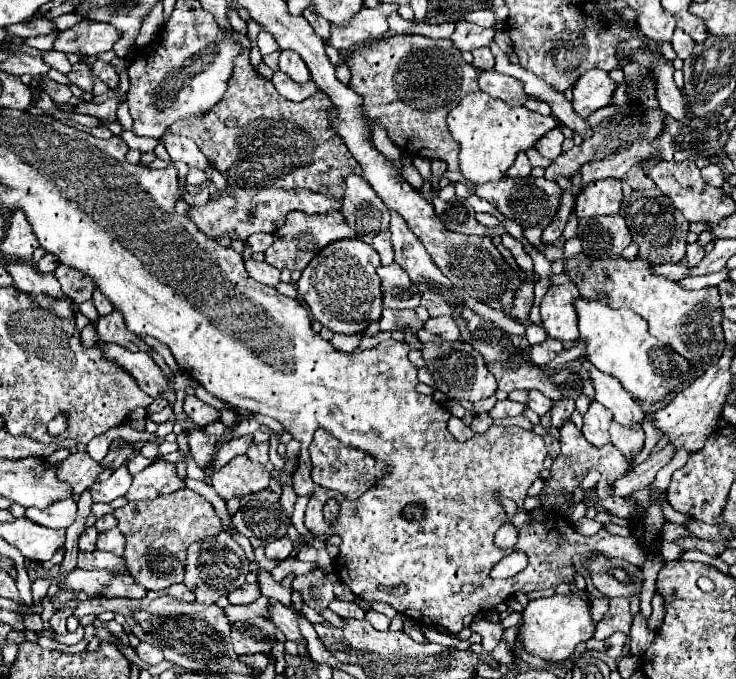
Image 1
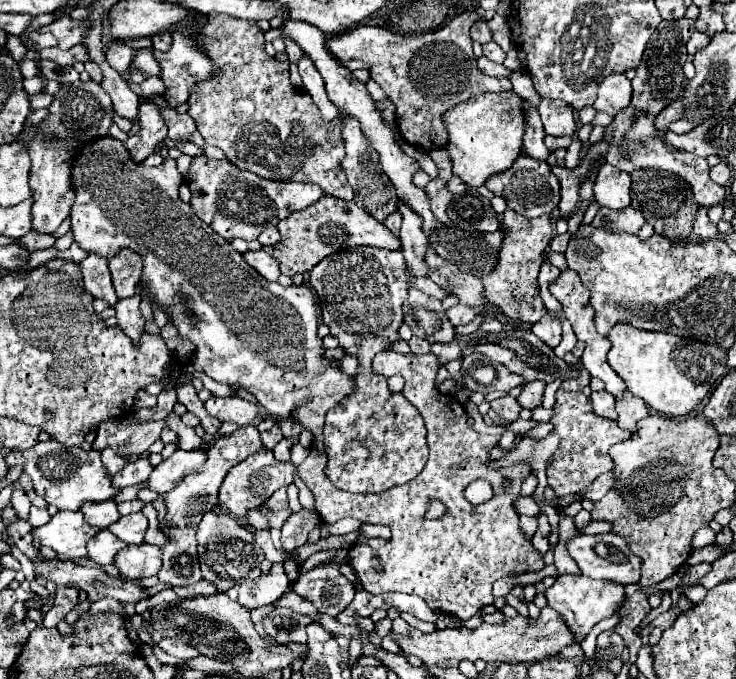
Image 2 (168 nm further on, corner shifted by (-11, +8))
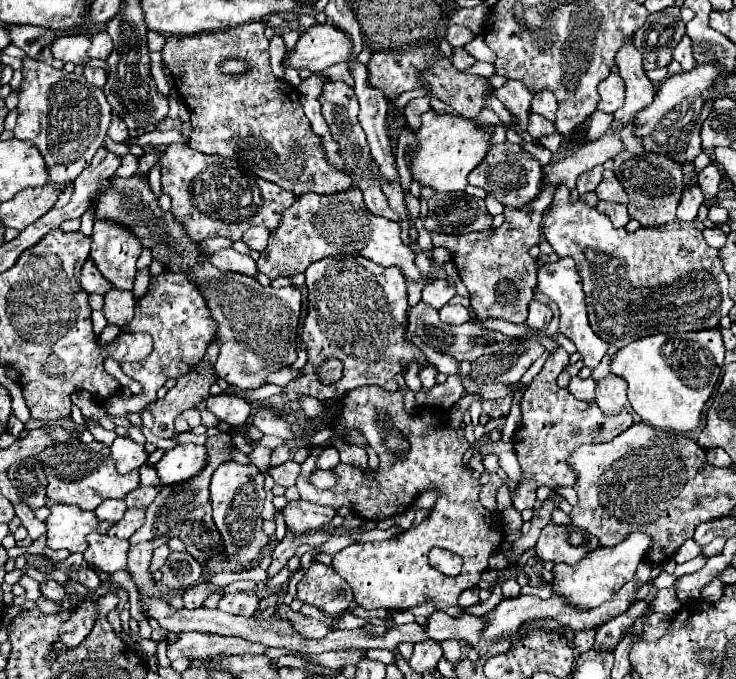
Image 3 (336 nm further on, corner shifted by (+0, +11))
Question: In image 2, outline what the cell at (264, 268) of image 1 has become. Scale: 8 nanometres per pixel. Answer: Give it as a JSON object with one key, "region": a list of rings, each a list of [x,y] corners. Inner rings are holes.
{"region":[[[263,249],[261,251],[247,251],[247,253],[243,253],[243,259],[257,273],[261,273],[267,281],[277,281],[277,277],[281,275],[279,273],[279,263],[275,263],[275,259],[269,253],[265,253]]]}

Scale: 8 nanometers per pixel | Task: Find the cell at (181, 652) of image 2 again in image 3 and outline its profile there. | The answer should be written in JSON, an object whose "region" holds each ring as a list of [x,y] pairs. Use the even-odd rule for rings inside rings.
{"region":[[[182,632],[174,642],[168,642],[168,658],[200,658],[206,660],[208,656],[244,656],[244,654],[264,654],[266,646],[254,644],[242,638],[228,638],[216,634],[202,634],[202,632]]]}

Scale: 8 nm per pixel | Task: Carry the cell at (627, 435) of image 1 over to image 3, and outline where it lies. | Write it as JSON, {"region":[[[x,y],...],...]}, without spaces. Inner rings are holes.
{"region":[[[608,374],[604,380],[596,386],[596,404],[606,416],[614,416],[622,408],[626,408],[626,384],[622,378]]]}

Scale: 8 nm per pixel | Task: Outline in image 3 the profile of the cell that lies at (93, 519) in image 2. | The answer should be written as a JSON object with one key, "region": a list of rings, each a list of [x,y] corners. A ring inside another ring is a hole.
{"region":[[[106,500],[104,504],[100,504],[94,514],[98,516],[98,520],[106,520],[106,522],[118,522],[126,512],[126,504],[122,500]]]}

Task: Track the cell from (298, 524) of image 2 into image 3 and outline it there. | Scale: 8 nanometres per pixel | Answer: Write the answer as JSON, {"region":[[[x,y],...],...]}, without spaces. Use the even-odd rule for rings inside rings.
{"region":[[[304,500],[288,502],[282,508],[286,530],[292,534],[304,534],[304,532],[320,530],[326,522],[330,522],[334,518],[334,514],[336,514],[334,508],[316,506],[316,504],[304,502]]]}

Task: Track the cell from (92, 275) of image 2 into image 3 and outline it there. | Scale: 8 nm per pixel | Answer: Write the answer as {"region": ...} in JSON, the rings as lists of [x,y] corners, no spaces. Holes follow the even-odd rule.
{"region":[[[88,258],[82,266],[82,272],[80,272],[80,284],[82,288],[88,292],[88,294],[106,294],[112,284],[108,284],[108,280],[104,280],[104,276],[100,274],[100,270],[96,268],[96,264],[92,264],[92,260]]]}

